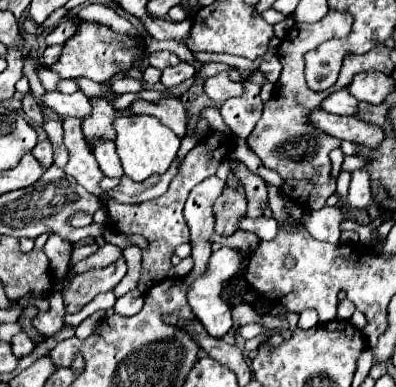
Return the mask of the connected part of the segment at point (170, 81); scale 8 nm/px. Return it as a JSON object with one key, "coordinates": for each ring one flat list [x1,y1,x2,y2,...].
{"coordinates":[[179,62,177,66,173,68,165,68,163,74,161,74,161,84,167,86,167,88,173,88,189,78,195,76,195,66,189,64,189,62]]}

